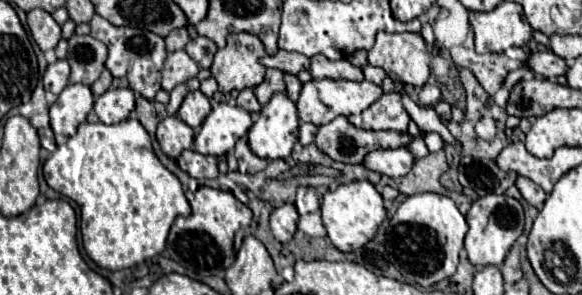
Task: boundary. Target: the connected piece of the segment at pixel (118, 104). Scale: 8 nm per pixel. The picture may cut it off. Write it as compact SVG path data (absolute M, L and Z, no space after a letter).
M109 88L95 100L95 112L103 124L117 124L127 120L135 108L135 94L131 88Z

